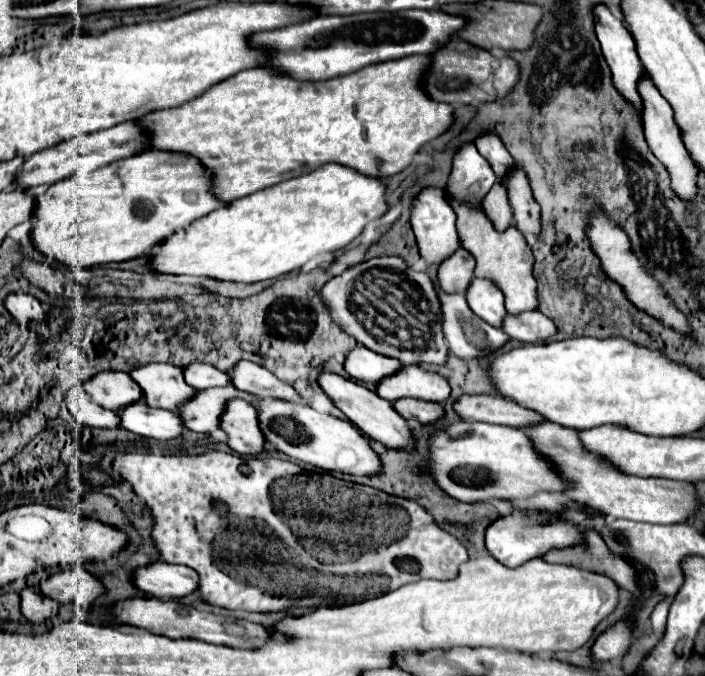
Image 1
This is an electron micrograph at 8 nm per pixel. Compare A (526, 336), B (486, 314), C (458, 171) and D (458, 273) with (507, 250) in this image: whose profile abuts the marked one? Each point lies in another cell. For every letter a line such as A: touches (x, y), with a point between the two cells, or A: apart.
A: touches (522, 311)
B: touches (497, 287)
C: touches (462, 200)
D: touches (472, 258)

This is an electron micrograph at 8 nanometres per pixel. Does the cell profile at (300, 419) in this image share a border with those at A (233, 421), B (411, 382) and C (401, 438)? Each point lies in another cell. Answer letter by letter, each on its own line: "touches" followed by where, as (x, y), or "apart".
A: touches (259, 424)
B: apart
C: touches (355, 426)

